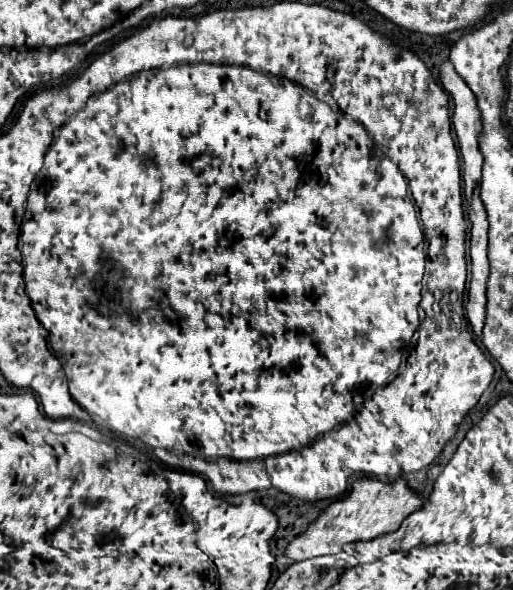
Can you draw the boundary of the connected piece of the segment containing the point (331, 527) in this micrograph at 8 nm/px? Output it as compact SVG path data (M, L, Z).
M361 478L353 482L353 488L345 500L333 502L315 524L307 528L305 534L295 538L291 546L287 546L287 556L293 560L307 560L313 556L337 554L343 550L345 544L357 540L373 540L381 534L393 532L401 526L401 522L415 510L423 506L423 500L409 490L403 482L397 484L383 484L375 478Z

